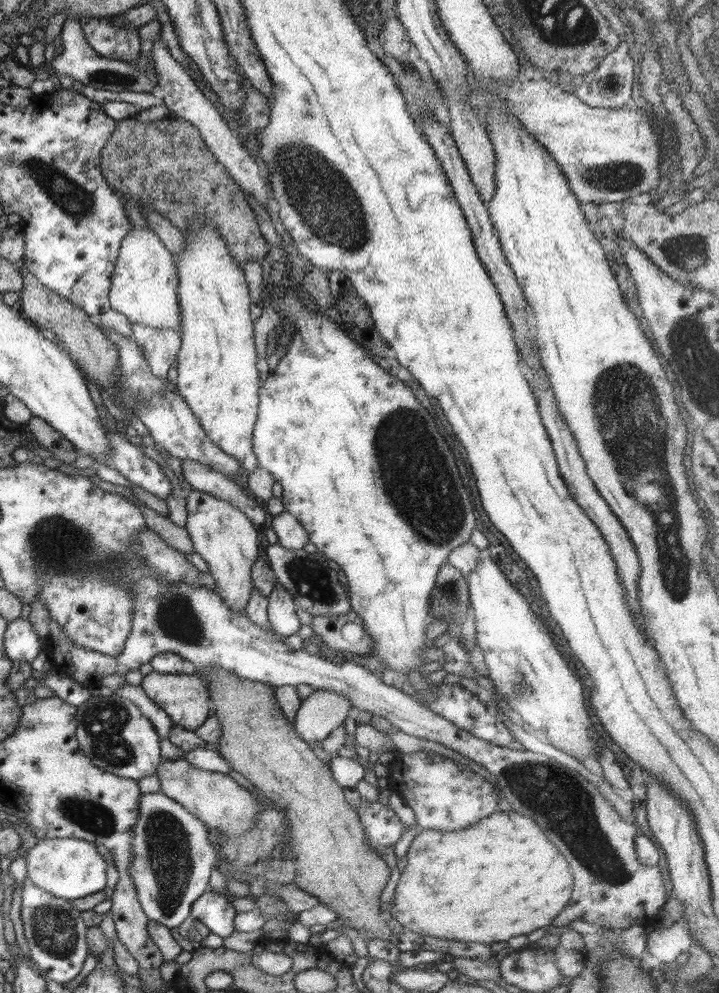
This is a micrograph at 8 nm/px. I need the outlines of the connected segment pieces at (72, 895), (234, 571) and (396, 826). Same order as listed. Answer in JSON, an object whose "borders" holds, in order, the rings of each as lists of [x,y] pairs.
{"borders":[[[[49,838],[41,840],[25,856],[27,876],[42,890],[54,896],[74,900],[96,894],[106,887],[107,864],[96,844],[86,840]]],[[[192,489],[187,493],[185,529],[192,539],[194,550],[207,562],[216,582],[216,593],[232,612],[246,614],[246,603],[252,588],[251,568],[259,559],[260,544],[254,523],[229,500]]],[[[362,797],[355,811],[362,821],[369,845],[380,855],[386,847],[394,847],[407,828],[400,817],[380,801],[372,802]]]]}

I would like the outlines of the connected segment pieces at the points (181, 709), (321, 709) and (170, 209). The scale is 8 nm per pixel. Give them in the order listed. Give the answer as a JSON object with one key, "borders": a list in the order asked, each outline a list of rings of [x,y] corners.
{"borders":[[[[153,671],[143,676],[141,687],[162,710],[166,711],[172,723],[181,728],[195,732],[212,716],[211,701],[206,682],[197,674],[166,674]]],[[[315,689],[299,703],[293,728],[307,743],[322,742],[338,727],[345,724],[352,710],[347,696],[329,690]]],[[[172,115],[164,117],[156,122],[151,122],[150,124],[140,123],[137,119],[125,119],[118,121],[116,122],[116,129],[112,132],[112,136],[110,136],[108,143],[104,146],[104,149],[102,149],[100,156],[101,159],[99,168],[102,175],[116,192],[120,192],[122,196],[128,195],[135,204],[142,205],[147,209],[159,212],[162,216],[164,216],[164,218],[167,218],[170,222],[172,222],[174,226],[177,226],[184,234],[188,234],[192,229],[201,227],[204,223],[212,223],[220,233],[220,238],[224,240],[224,244],[228,246],[232,260],[236,261],[240,268],[243,269],[247,261],[262,262],[270,252],[271,246],[264,237],[262,237],[262,233],[260,233],[260,229],[258,228],[258,221],[255,217],[256,214],[250,205],[248,205],[244,193],[241,192],[240,187],[236,184],[236,182],[232,180],[230,174],[226,171],[226,168],[222,166],[221,162],[214,157],[212,152],[210,152],[210,150],[206,147],[204,140],[202,140],[202,136],[200,136],[199,130],[196,129],[194,125]]]]}

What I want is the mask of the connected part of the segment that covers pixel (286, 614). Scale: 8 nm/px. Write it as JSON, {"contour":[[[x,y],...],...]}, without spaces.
{"contour":[[[276,584],[276,588],[267,598],[268,621],[274,634],[281,638],[297,635],[301,624],[290,592],[286,591],[284,586]]]}

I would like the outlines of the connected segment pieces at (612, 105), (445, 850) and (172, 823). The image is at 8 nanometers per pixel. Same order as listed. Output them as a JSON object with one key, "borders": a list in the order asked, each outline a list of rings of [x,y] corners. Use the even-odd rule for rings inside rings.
{"borders":[[[[620,32],[622,44],[616,50],[607,54],[600,64],[590,74],[586,73],[586,84],[590,86],[590,92],[574,92],[574,94],[593,108],[620,109],[632,104],[631,92],[634,86],[634,60],[630,57],[629,44],[624,32]]],[[[512,810],[510,812],[494,811],[492,815],[485,819],[479,820],[473,825],[466,828],[453,831],[443,831],[434,829],[420,829],[419,833],[414,837],[410,850],[406,855],[406,868],[402,870],[399,882],[392,898],[389,908],[392,923],[398,930],[410,932],[422,932],[422,936],[434,936],[434,938],[446,938],[446,940],[460,940],[460,942],[482,942],[482,944],[494,944],[494,942],[504,942],[520,936],[528,935],[538,928],[548,927],[553,924],[553,920],[562,912],[562,909],[571,899],[574,890],[574,876],[572,870],[566,862],[564,856],[558,854],[558,850],[546,842],[546,836],[542,834],[542,828],[538,828],[538,824],[534,824],[529,816]]],[[[162,791],[141,793],[138,820],[131,828],[131,851],[134,860],[128,866],[137,897],[149,920],[168,928],[179,927],[190,915],[192,903],[209,890],[210,872],[216,868],[217,852],[208,839],[208,828],[197,816]]]]}

